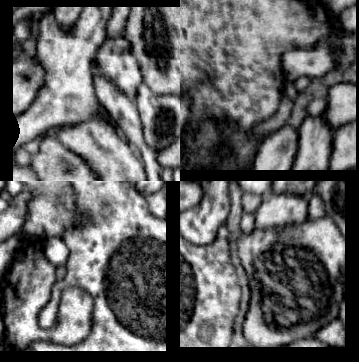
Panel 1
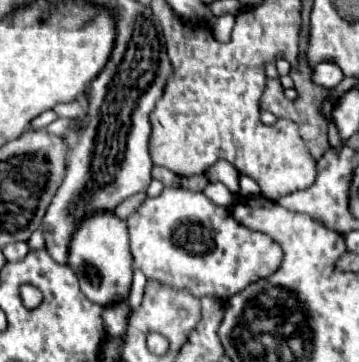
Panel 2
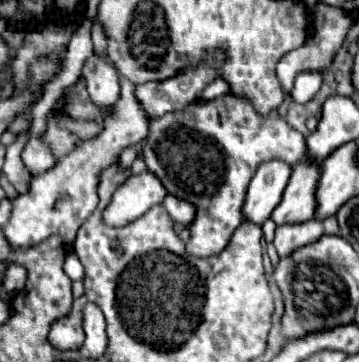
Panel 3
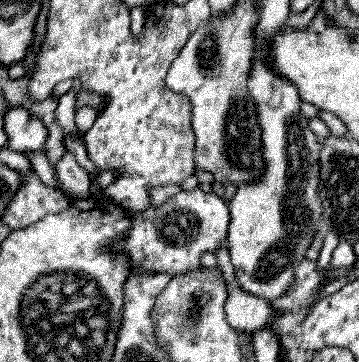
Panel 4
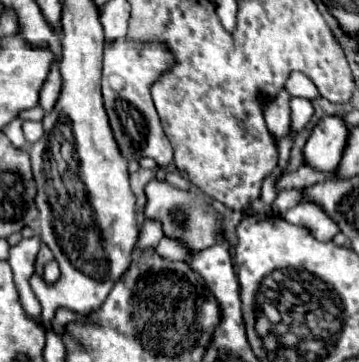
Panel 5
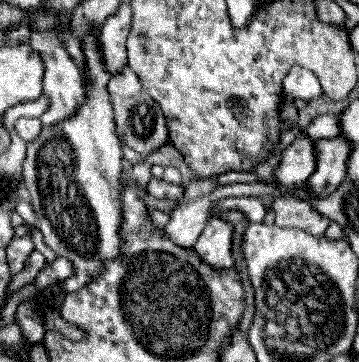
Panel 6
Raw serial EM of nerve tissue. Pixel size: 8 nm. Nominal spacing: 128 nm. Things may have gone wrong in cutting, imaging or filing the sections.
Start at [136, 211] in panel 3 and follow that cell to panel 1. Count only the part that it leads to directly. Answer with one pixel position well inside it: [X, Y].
[148, 182]

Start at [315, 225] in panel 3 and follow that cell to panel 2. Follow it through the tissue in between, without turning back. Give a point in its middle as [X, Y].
[327, 201]

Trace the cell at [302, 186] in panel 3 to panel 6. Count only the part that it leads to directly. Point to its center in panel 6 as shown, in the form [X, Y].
[332, 153]

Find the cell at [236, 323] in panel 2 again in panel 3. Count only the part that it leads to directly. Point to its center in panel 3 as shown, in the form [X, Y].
[322, 284]

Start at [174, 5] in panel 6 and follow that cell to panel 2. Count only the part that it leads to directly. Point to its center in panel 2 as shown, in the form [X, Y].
[210, 112]

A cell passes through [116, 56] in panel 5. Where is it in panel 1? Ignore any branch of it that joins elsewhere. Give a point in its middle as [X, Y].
[163, 120]

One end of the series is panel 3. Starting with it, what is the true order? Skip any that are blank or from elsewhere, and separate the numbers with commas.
3, 1, 6, 5, 4, 2

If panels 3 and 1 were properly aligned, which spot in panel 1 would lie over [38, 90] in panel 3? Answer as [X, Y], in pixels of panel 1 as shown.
[53, 99]

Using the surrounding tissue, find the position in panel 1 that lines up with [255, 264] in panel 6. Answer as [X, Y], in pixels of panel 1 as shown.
[234, 254]

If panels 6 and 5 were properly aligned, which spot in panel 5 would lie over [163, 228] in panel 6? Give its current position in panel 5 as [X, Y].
[166, 230]

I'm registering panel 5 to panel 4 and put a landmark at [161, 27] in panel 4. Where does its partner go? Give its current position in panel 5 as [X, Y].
[194, 22]

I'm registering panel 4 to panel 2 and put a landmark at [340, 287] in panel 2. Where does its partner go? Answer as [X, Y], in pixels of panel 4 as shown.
[5, 282]

